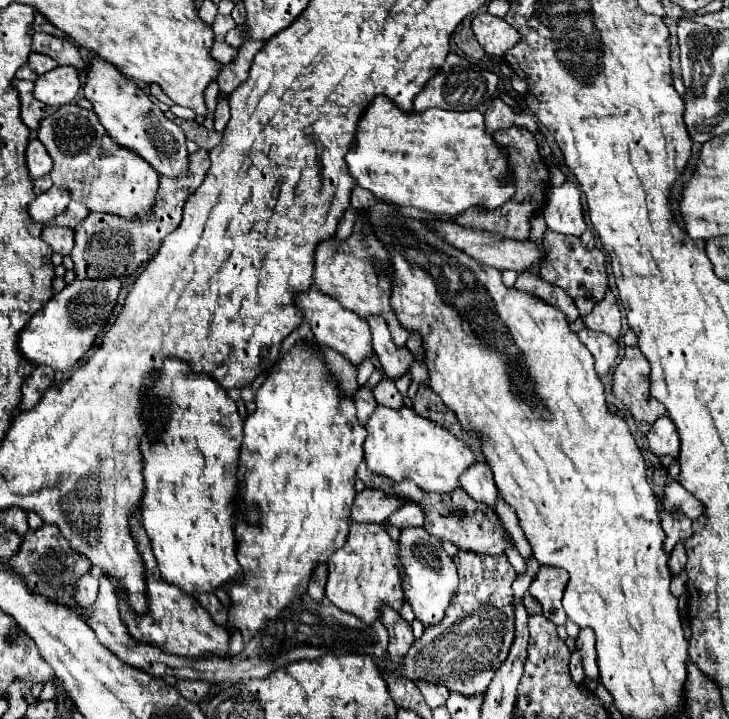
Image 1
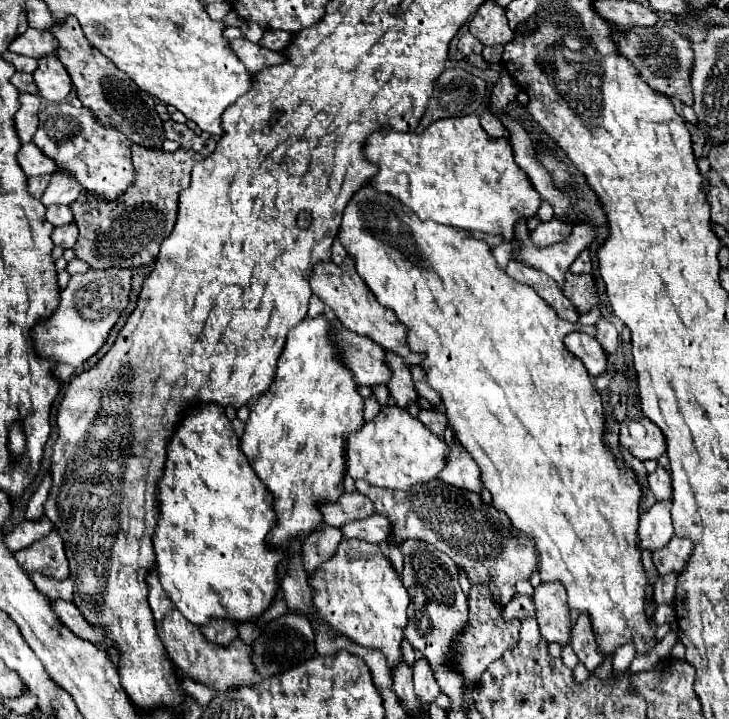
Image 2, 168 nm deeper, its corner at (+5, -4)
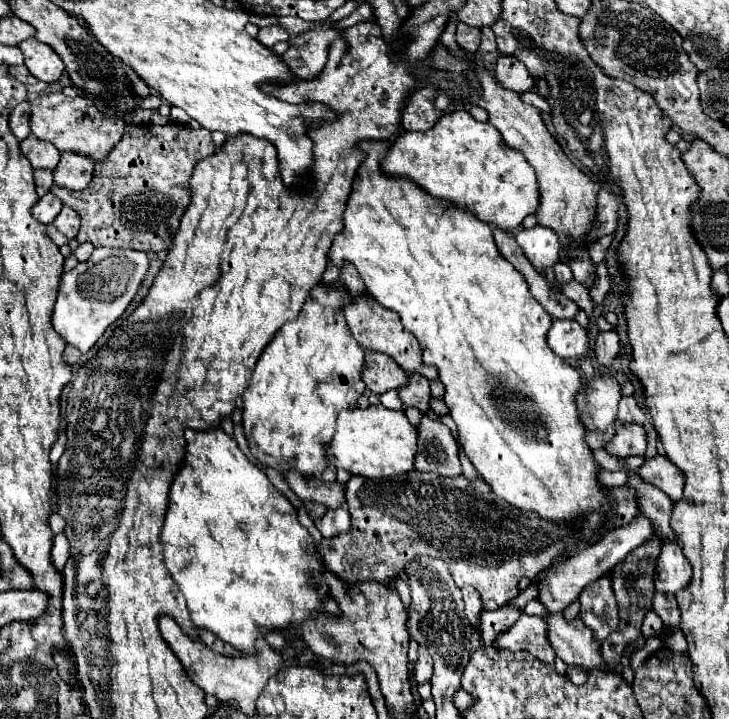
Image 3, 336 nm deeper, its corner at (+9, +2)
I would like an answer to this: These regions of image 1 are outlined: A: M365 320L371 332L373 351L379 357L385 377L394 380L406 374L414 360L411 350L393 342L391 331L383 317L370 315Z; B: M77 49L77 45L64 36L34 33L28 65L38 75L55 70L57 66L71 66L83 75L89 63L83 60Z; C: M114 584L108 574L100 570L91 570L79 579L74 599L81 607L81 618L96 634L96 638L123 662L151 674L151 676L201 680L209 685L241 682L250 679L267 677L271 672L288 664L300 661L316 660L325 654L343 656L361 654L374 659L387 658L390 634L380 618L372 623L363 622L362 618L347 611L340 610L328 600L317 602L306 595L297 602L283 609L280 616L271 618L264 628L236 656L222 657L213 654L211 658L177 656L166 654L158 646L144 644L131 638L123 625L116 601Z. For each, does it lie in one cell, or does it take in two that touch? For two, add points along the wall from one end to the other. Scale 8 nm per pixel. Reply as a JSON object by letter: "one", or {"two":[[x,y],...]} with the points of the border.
{"A":"one","B":{"two":[[32,51],[48,55],[59,65]]},"C":{"two":[[101,572],[97,579],[99,584],[94,602],[81,608]]}}

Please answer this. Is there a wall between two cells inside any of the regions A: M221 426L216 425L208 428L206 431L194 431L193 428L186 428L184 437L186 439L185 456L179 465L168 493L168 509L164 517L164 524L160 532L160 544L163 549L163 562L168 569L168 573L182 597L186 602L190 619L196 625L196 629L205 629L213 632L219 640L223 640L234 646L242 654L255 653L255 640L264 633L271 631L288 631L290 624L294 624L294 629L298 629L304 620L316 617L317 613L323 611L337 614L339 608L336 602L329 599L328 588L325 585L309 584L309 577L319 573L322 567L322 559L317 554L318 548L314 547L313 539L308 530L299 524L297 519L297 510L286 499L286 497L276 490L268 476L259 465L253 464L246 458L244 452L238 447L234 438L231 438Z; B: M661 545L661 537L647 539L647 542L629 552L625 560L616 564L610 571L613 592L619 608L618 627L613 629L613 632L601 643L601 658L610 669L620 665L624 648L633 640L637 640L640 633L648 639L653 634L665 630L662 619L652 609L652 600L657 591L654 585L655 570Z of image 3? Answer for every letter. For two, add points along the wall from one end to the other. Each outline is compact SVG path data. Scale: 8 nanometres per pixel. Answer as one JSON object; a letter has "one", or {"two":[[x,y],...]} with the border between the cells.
{"A":"one","B":{"two":[[651,609],[643,615],[640,626],[641,632]]}}

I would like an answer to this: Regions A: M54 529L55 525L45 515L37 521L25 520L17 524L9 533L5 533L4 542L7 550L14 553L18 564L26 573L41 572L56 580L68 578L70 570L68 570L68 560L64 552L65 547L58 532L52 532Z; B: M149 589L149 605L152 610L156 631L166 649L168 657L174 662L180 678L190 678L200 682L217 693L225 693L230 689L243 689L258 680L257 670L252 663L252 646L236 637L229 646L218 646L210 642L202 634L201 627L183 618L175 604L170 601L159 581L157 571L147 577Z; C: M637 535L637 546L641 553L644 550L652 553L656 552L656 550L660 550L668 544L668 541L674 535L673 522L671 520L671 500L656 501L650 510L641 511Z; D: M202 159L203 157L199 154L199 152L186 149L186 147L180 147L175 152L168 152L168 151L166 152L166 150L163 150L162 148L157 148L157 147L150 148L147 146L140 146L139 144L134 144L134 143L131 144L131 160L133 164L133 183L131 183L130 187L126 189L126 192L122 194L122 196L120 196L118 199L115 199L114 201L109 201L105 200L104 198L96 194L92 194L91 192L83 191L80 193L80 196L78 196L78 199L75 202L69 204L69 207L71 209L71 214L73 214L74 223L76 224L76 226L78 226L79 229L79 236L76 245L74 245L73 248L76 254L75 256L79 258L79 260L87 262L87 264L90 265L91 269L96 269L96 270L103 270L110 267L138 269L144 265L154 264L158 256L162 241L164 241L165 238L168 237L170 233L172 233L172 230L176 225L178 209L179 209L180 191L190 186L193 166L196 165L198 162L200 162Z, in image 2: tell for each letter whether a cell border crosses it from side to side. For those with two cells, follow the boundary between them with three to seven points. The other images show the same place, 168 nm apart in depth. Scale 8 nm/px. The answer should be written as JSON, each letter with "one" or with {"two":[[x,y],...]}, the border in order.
{"A":{"two":[[51,532],[22,549],[13,552]]},"B":"one","C":"one","D":"one"}

